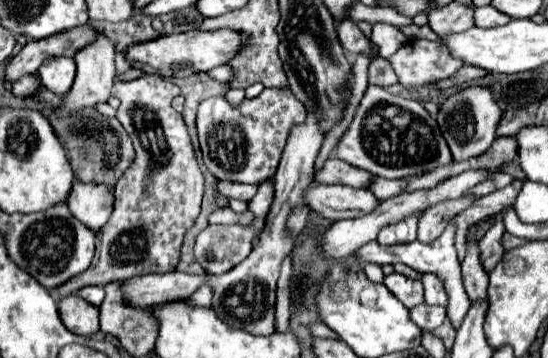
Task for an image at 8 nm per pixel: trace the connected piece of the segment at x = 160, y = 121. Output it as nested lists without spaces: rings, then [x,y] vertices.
[[[144,75],[136,81],[114,83],[112,95],[122,101],[118,107],[116,119],[122,123],[122,127],[130,135],[136,155],[130,167],[124,171],[124,175],[116,183],[116,191],[114,191],[116,203],[114,203],[112,217],[102,227],[102,231],[96,233],[96,253],[94,253],[92,265],[82,275],[76,275],[74,279],[68,279],[66,283],[62,283],[62,287],[56,287],[54,293],[58,297],[76,293],[88,285],[106,285],[110,281],[126,281],[136,275],[174,271],[178,265],[184,233],[188,231],[188,227],[194,225],[200,213],[200,203],[204,195],[204,175],[198,167],[196,151],[192,147],[184,117],[178,111],[174,111],[170,105],[172,99],[180,95],[180,89],[158,75]]]

